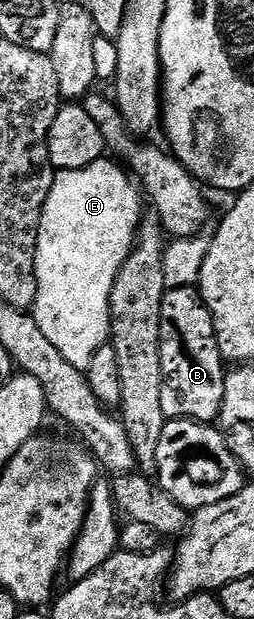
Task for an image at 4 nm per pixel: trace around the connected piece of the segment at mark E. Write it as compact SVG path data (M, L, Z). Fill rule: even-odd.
M107 157L93 161L93 165L85 169L59 171L45 201L39 222L39 244L35 250L37 297L33 316L65 360L81 371L86 372L94 354L109 343L113 283L135 248L135 236L139 234L141 216L145 211L142 202L140 188L133 182L132 176L118 162Z

